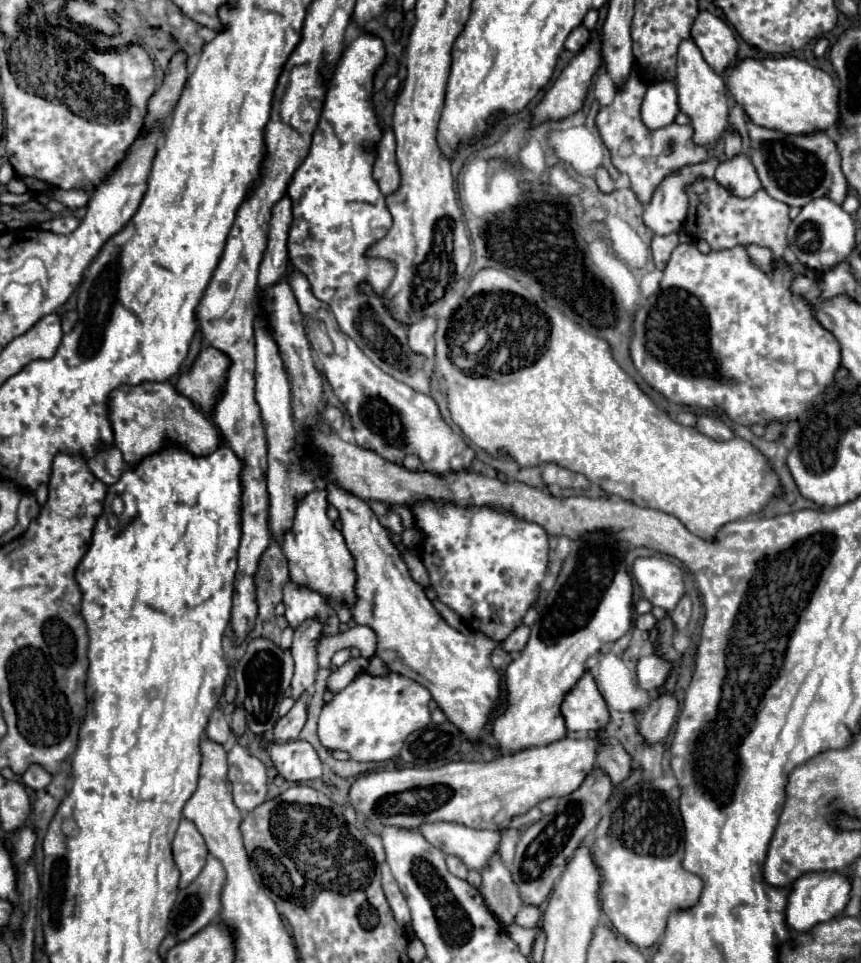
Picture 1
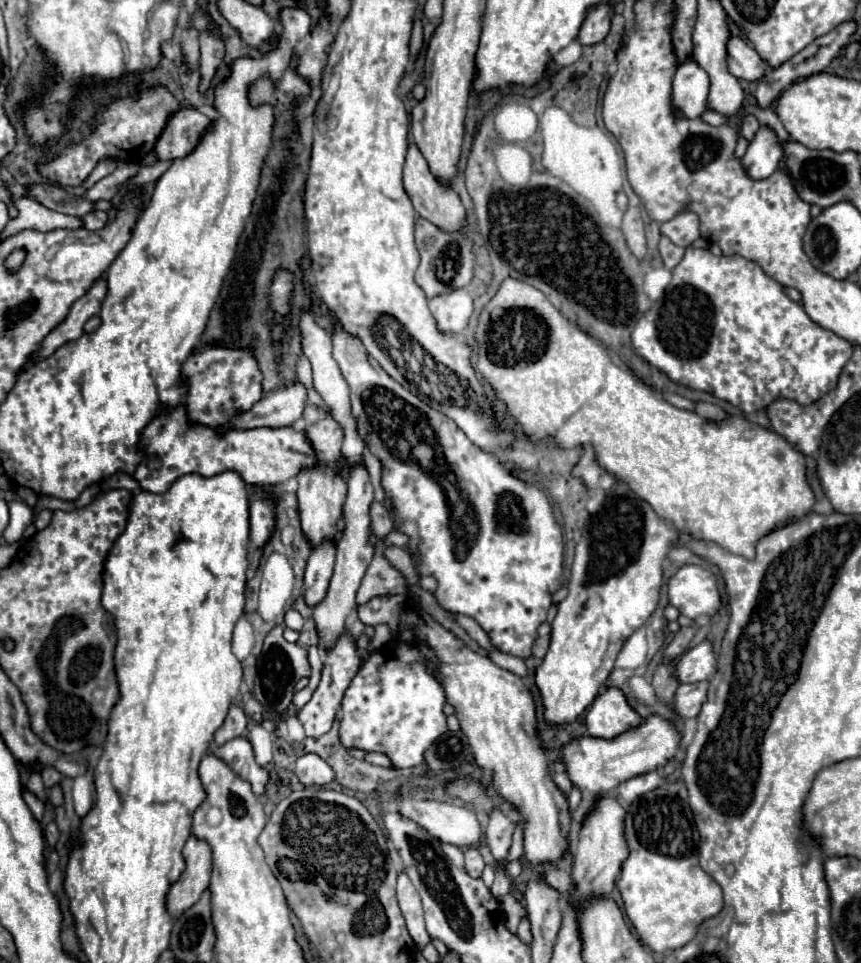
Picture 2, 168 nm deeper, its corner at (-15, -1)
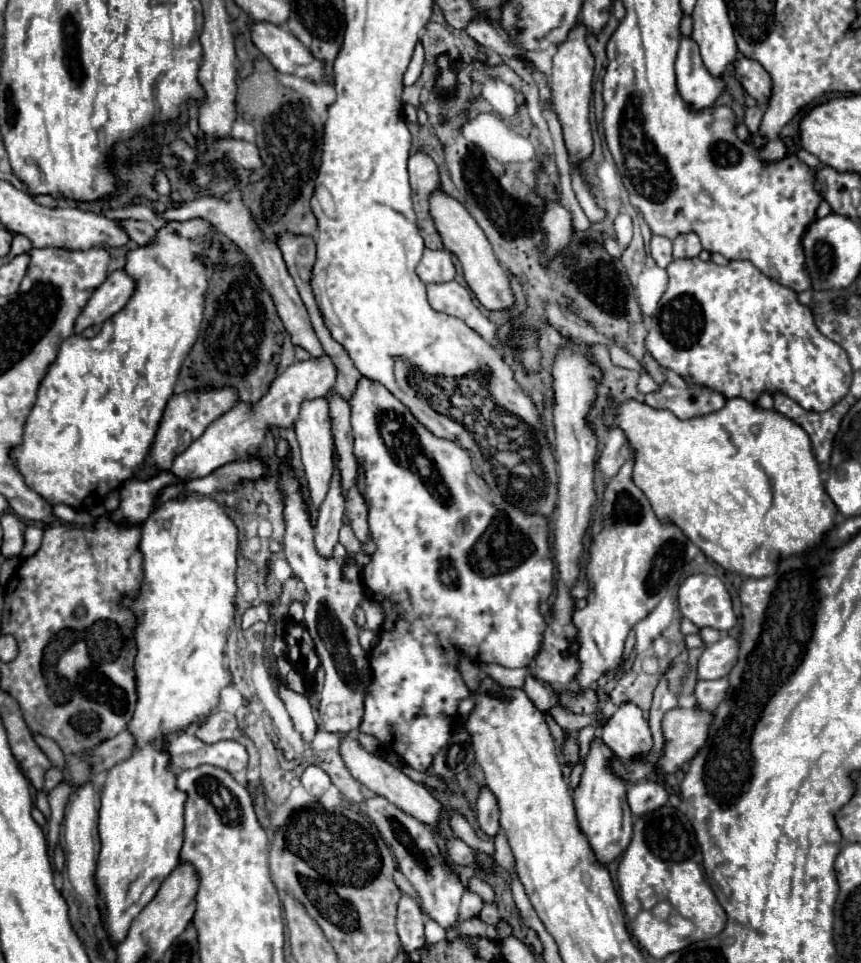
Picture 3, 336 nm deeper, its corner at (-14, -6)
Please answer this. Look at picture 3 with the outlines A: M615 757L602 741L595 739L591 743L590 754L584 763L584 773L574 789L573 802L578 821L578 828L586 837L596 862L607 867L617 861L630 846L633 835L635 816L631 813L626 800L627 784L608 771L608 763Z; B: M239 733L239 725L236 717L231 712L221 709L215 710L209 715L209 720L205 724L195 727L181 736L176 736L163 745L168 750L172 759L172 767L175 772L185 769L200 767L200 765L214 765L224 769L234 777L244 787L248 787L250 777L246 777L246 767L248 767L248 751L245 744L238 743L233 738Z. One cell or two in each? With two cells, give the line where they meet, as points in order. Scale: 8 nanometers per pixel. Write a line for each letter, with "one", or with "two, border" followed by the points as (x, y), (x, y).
A: one
B: two, border (194, 731), (201, 740), (207, 743), (216, 743), (222, 739), (233, 739)

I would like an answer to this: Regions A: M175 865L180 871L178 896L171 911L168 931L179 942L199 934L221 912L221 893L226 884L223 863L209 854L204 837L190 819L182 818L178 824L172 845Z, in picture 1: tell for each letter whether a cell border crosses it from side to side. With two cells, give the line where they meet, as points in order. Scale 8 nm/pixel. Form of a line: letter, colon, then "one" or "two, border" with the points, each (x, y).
A: two, border (209, 854), (199, 873), (184, 888), (179, 889)

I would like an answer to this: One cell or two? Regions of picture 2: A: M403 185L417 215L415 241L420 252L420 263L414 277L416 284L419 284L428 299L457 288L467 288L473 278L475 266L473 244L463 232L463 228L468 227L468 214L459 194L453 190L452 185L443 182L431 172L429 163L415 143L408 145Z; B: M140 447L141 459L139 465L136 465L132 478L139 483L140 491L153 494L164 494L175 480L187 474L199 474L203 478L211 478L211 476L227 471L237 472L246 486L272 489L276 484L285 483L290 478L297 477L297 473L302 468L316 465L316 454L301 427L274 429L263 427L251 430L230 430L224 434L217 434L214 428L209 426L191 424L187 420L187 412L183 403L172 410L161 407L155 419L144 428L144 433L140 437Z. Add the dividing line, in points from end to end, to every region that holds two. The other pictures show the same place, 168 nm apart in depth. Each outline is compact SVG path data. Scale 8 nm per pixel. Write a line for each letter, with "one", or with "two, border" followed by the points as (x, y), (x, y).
A: two, border (417, 217), (423, 217), (445, 232), (462, 230)
B: one

